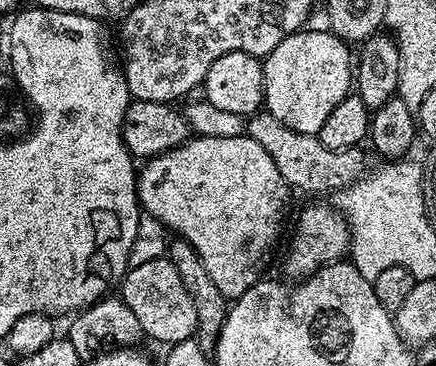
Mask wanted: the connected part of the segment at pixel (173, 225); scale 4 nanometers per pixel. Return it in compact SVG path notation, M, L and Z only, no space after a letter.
M195 135L176 149L171 149L167 153L158 153L144 165L147 166L144 169L142 166L137 173L137 188L142 212L146 216L158 219L172 234L183 237L195 248L197 255L201 255L201 263L205 263L205 271L209 271L209 279L213 279L213 283L217 283L217 291L221 291L228 299L245 295L245 291L252 289L261 280L262 273L259 272L263 269L263 260L270 255L271 248L274 247L275 240L279 237L279 228L283 225L283 212L287 209L289 186L281 175L281 171L277 171L277 163L273 163L273 159L269 159L269 151L265 151L265 147L261 147L261 143L257 143L257 139L246 135L233 139L213 139Z

